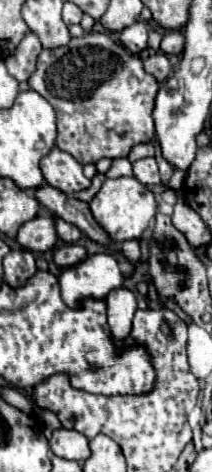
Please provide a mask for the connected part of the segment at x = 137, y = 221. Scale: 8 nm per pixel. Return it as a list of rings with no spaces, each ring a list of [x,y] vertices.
[[[135,177],[105,179],[99,193],[89,203],[95,221],[105,229],[113,243],[123,243],[127,239],[141,239],[143,231],[149,227],[149,221],[157,213],[157,201],[151,189],[139,183]]]

